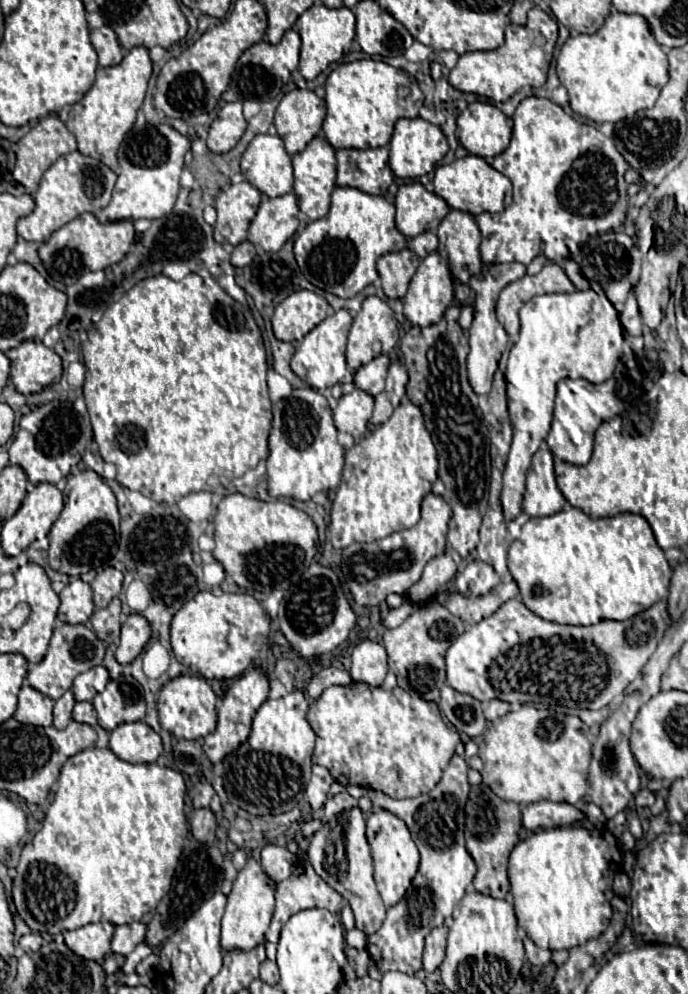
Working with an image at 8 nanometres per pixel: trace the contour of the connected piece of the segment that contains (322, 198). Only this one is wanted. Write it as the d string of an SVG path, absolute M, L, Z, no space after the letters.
M315 136L303 152L293 156L293 170L297 172L297 180L293 182L293 186L297 186L297 190L293 190L293 192L297 194L299 210L303 214L307 214L311 220L323 218L329 210L331 194L335 190L335 166L337 166L335 150L323 136Z

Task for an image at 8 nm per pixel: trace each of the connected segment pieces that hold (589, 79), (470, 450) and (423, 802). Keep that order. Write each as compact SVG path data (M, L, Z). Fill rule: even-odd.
M613 10L595 34L577 34L567 38L557 56L557 76L569 92L569 104L575 114L589 118L597 124L617 122L655 104L661 86L667 82L667 54L653 38L643 16Z
M449 306L441 322L419 328L413 326L401 338L401 358L409 372L407 396L421 408L425 428L429 430L439 460L439 478L445 484L445 502L453 510L449 522L447 544L461 558L467 558L479 544L479 526L487 510L491 458L489 458L489 430L483 422L477 394L467 382L467 336L459 326L459 306Z
M453 756L449 766L443 772L441 782L429 792L417 798L395 800L383 792L369 790L367 796L371 802L383 810L393 812L401 818L413 842L421 852L421 862L417 876L411 882L407 894L387 910L387 918L383 926L369 936L367 950L381 972L397 970L405 974L415 974L421 970L421 952L425 936L435 928L441 926L447 916L451 916L453 908L465 896L465 888L471 884L475 876L475 860L467 854L463 828L465 828L465 802L469 796L469 782L467 782L469 766L463 756Z

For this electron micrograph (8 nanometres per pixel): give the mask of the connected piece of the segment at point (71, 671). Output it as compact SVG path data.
M61 624L53 630L47 656L39 664L33 664L29 668L27 680L31 686L35 686L35 690L57 700L71 688L77 674L100 666L99 664L103 662L103 656L105 656L105 650L107 650L107 646L95 636L95 632L89 624L75 624L75 626Z

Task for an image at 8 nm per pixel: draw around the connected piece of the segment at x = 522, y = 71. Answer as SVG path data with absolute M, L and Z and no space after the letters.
M533 8L529 12L529 20L525 26L517 24L507 26L505 42L497 50L477 50L461 54L455 68L449 74L449 82L453 88L461 92L477 92L479 96L485 96L493 102L505 102L523 86L539 88L545 84L555 42L557 42L557 22L541 8Z

